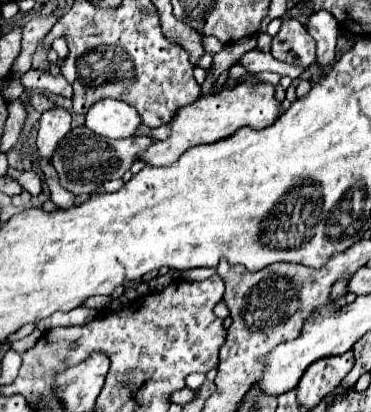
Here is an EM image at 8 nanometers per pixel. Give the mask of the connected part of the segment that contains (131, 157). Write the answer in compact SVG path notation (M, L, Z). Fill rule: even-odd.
M77 126L71 128L69 134L57 144L53 156L51 156L51 164L59 174L59 184L73 192L75 196L79 194L97 194L101 190L101 184L105 180L113 180L113 178L121 178L131 164L135 162L135 156L151 146L151 138L149 136L131 136L131 138L121 138L121 140L105 140L103 136L97 136L93 132L89 132L89 128L85 126Z

